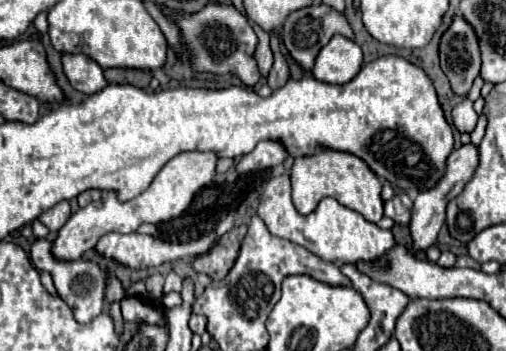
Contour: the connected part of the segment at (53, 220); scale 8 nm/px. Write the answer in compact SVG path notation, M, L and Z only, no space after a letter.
M61 201L61 203L57 203L55 207L51 207L49 211L41 213L39 221L41 221L47 229L51 229L51 231L59 231L59 229L65 225L65 221L69 219L69 215L71 215L69 203L67 203L67 201Z

